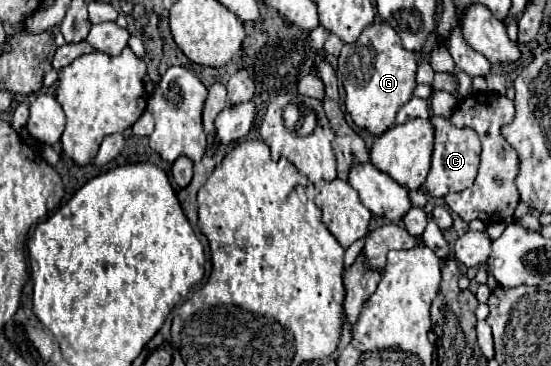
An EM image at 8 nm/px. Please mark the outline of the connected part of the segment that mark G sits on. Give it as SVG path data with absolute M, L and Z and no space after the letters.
M373 23L355 43L343 45L337 73L341 75L345 89L345 109L353 123L373 137L381 137L391 129L399 107L413 97L413 89L417 87L417 55L403 49L397 31L389 23Z

